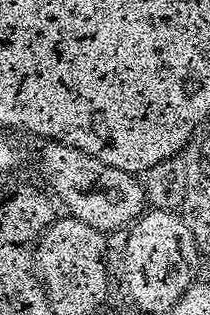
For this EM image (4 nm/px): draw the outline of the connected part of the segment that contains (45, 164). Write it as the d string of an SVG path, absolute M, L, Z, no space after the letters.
M45 139L38 145L40 146L37 149L37 163L46 183L56 195L54 195L54 198L59 203L61 201L66 208L64 210L70 216L79 219L81 223L86 223L89 227L104 233L128 230L133 222L142 213L146 212L145 189L134 174L127 171L119 171L117 167L110 167L107 163L102 163L99 159L95 159L93 155L87 155L86 152L79 151L78 148L61 144L58 141Z

